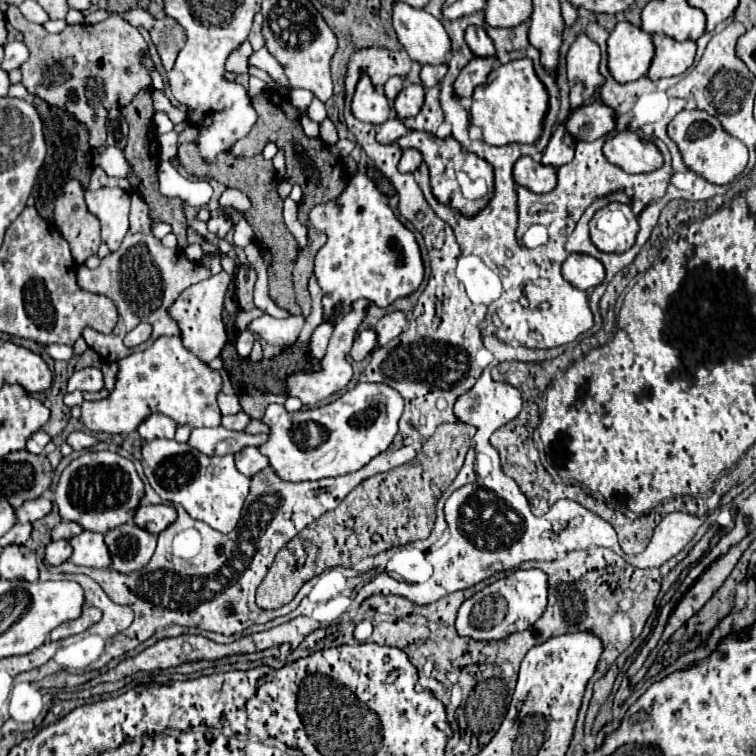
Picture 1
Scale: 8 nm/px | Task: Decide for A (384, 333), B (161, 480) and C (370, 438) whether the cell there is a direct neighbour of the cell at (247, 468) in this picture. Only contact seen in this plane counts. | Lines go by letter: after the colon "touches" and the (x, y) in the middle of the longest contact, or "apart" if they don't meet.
A: apart
B: touches (238, 469)
C: touches (264, 455)

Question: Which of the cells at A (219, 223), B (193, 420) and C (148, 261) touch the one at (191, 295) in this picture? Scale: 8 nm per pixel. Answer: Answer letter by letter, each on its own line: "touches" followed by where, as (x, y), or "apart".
A: apart
B: touches (191, 350)
C: touches (176, 298)

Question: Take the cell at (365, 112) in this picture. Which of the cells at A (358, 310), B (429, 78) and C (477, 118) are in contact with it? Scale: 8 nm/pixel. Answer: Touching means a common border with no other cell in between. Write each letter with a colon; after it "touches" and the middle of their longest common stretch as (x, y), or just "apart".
A: apart
B: apart
C: apart

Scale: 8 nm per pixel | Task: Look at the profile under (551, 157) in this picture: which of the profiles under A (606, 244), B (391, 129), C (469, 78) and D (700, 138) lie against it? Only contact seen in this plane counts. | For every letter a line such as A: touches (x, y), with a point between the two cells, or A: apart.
A: apart
B: apart
C: apart
D: apart

